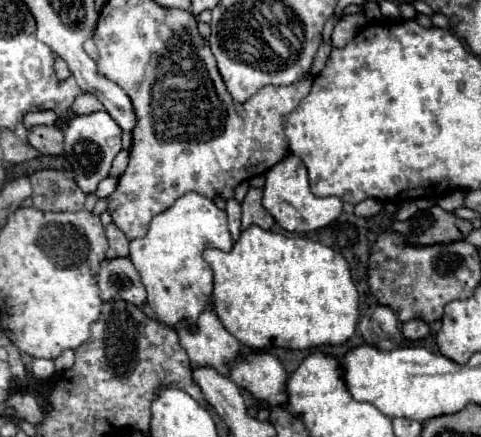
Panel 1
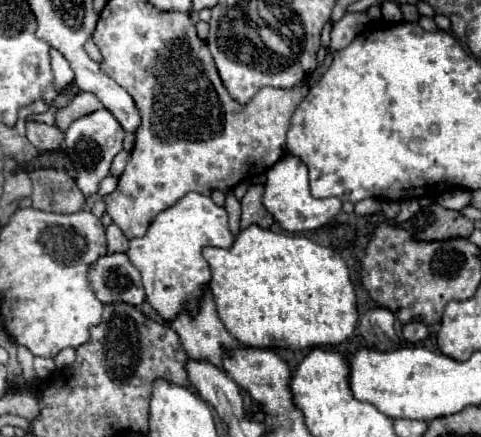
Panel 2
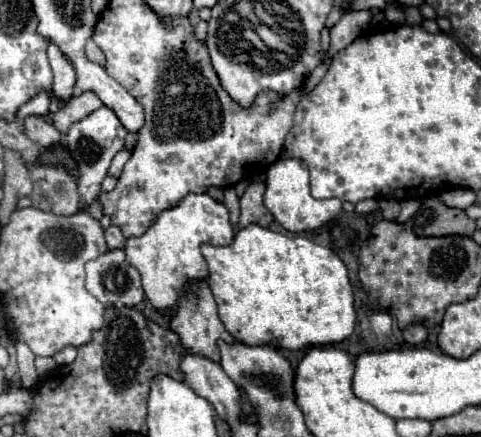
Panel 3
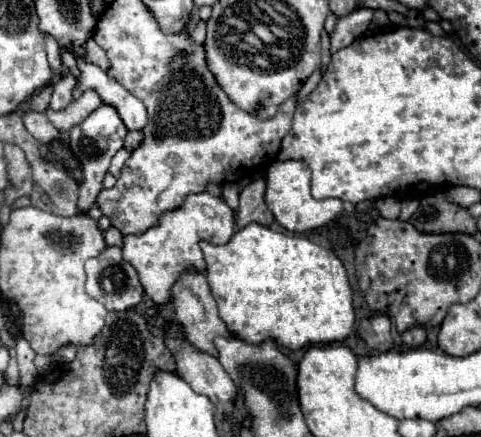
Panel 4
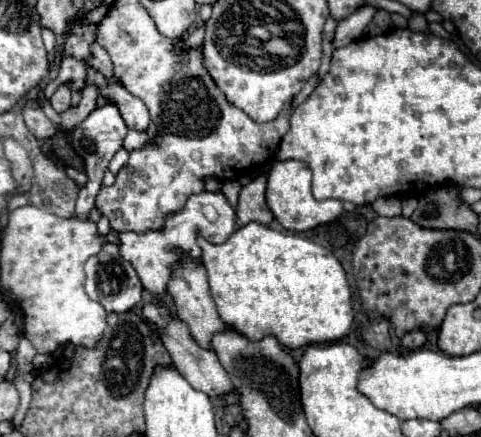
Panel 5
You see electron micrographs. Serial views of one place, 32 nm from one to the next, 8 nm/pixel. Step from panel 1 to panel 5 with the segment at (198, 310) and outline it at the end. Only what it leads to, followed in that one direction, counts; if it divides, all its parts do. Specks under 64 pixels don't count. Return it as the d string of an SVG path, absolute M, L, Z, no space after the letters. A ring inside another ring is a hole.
M202 192L194 194L186 200L182 212L172 214L166 218L166 228L160 232L120 232L118 234L118 248L124 260L128 260L134 270L138 272L142 286L150 290L156 298L166 292L166 284L170 280L172 262L176 262L180 256L176 252L184 250L192 258L200 258L200 246L196 244L196 230L208 240L208 242L226 242L226 238L234 232L234 220L236 220L236 208L228 202L228 198L222 192Z

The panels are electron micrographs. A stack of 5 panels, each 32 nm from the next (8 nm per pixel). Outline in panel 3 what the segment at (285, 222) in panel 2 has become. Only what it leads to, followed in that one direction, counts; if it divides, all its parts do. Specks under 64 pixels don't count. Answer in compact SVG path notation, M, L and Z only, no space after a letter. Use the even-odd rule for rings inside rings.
M296 158L276 160L270 164L270 168L266 172L264 204L272 212L272 216L290 232L316 230L322 224L330 222L342 210L342 202L338 198L328 198L328 200L312 198L310 190L308 190L308 182L310 182L308 180L308 166Z

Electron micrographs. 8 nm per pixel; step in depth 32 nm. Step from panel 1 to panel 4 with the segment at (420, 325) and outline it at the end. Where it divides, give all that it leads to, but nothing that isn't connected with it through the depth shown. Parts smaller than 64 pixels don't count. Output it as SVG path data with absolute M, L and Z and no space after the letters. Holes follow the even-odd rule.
M410 328L402 334L402 342L410 348L418 348L420 344L424 344L424 340L426 340L426 332L422 328Z

